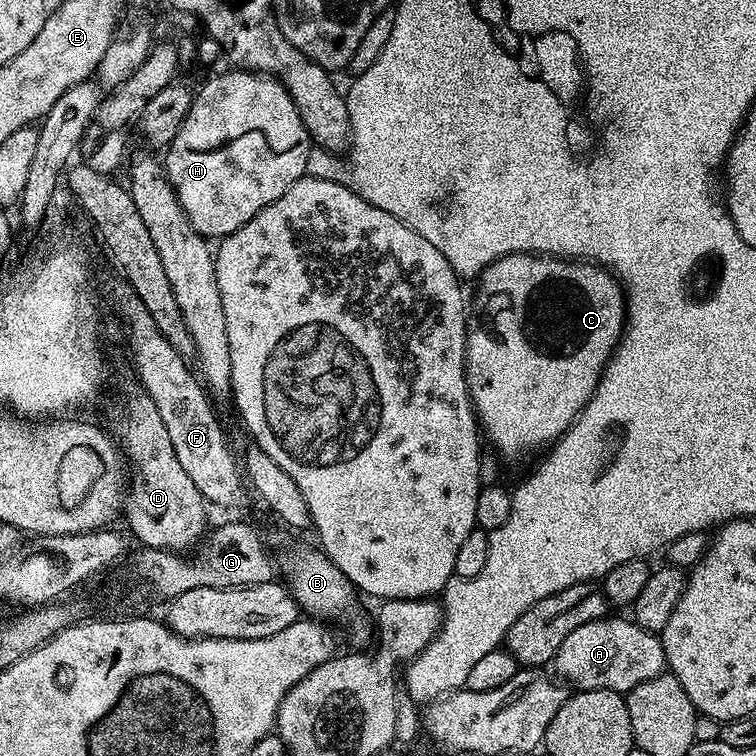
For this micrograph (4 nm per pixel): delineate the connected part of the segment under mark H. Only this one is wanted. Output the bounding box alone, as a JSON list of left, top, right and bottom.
[162,70,314,238]

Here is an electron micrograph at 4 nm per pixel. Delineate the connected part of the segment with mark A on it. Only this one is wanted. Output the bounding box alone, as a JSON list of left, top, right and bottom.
[554,614,665,694]

